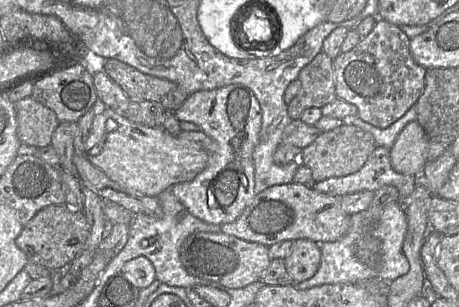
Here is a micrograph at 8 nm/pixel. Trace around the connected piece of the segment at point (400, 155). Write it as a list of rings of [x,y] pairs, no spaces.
[[[412,121],[398,135],[390,150],[392,168],[401,174],[420,177],[428,161],[430,138],[418,121]]]

